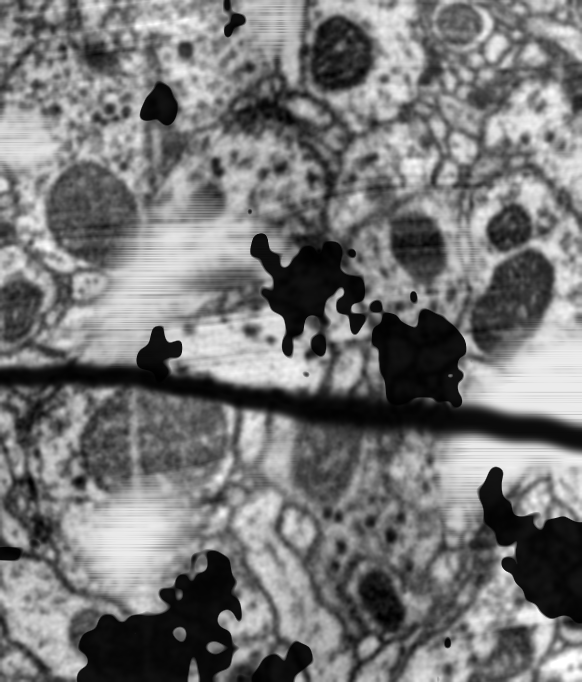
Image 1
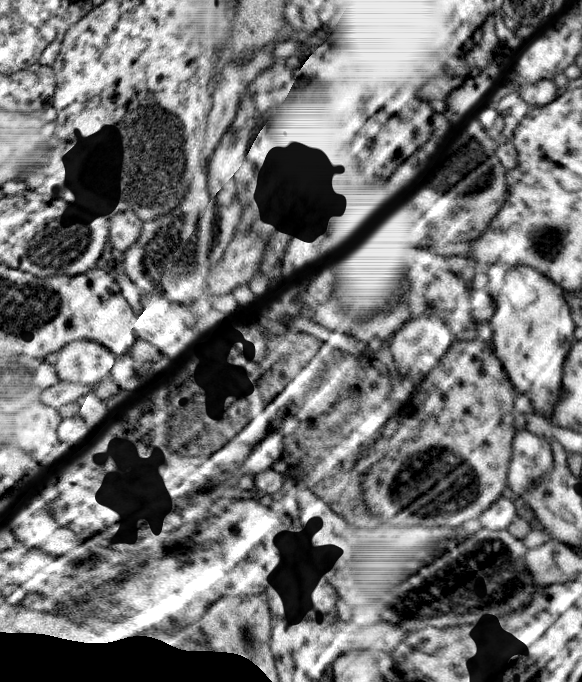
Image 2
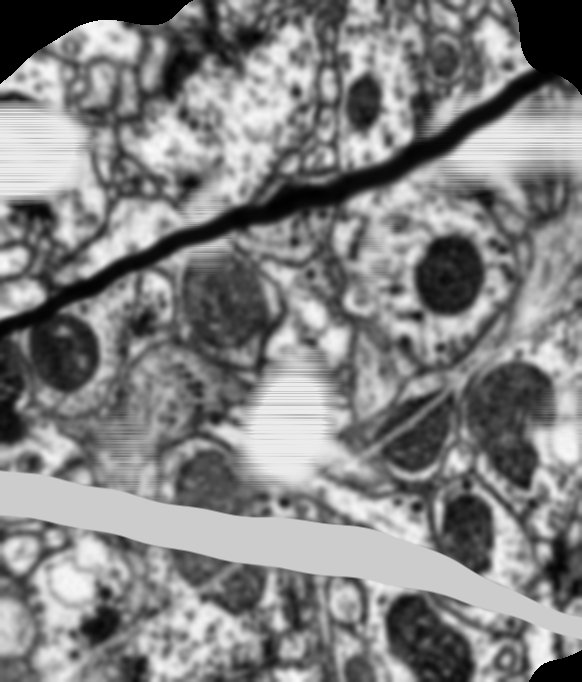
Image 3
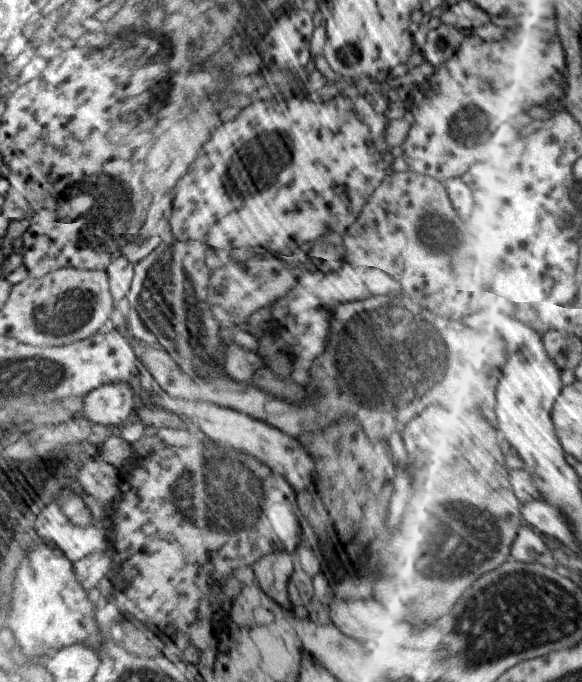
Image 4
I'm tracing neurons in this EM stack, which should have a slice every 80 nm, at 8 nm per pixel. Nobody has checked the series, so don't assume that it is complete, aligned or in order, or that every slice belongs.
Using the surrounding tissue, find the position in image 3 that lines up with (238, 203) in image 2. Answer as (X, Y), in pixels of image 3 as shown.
(416, 377)

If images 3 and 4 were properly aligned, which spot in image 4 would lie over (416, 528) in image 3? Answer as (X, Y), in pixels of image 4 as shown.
(95, 351)

